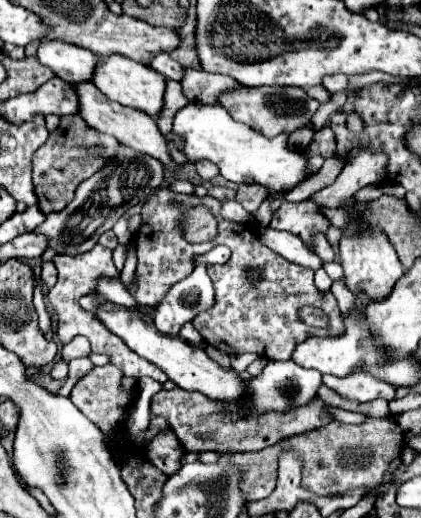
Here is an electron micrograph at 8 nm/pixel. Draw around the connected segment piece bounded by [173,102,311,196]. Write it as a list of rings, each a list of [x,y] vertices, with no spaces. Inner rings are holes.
[[[191,102],[177,112],[173,132],[185,140],[183,152],[191,162],[211,160],[219,166],[221,176],[235,184],[259,184],[265,186],[269,196],[289,192],[311,176],[309,164],[303,152],[289,148],[289,134],[267,138],[257,130],[235,122],[221,104],[195,104]]]

